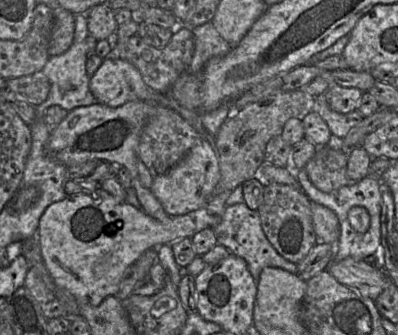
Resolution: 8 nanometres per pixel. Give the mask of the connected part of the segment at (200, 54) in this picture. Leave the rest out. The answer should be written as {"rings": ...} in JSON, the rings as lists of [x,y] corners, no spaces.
{"rings":[[[211,21],[192,28],[195,37],[195,50],[188,72],[200,73],[208,60],[213,57],[224,56],[232,48],[216,30]]]}

